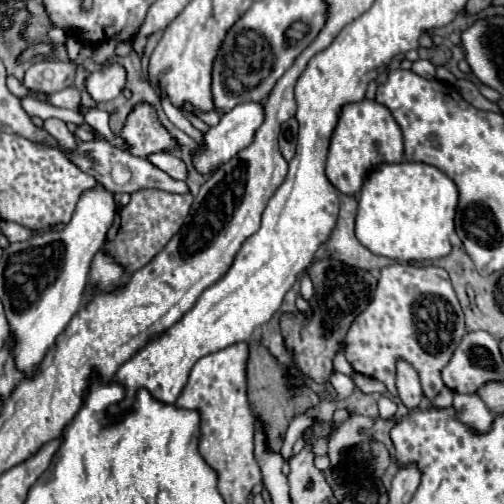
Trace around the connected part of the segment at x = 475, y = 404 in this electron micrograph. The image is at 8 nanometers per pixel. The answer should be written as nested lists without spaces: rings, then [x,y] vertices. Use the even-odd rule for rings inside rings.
[[[454,393],[454,409],[456,409],[458,419],[466,423],[468,427],[488,431],[492,425],[494,413],[482,403],[482,399],[476,393],[474,395]]]

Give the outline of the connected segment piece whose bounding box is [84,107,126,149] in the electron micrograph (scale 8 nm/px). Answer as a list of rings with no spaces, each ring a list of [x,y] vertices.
[[[88,109],[84,111],[84,119],[88,125],[92,125],[94,129],[98,129],[112,145],[116,145],[118,149],[126,149],[126,143],[122,139],[118,139],[110,129],[108,129],[108,113],[106,111],[100,111],[100,109]]]

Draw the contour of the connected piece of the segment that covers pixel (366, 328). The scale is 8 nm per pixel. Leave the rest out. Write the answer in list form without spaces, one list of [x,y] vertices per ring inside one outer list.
[[[394,263],[390,267],[380,269],[376,297],[352,323],[352,327],[346,335],[344,355],[346,355],[348,363],[358,373],[382,381],[392,395],[396,395],[396,385],[394,385],[394,381],[396,381],[396,361],[406,359],[420,373],[424,395],[428,399],[434,399],[440,393],[440,389],[444,387],[440,371],[450,361],[452,351],[456,349],[456,345],[460,343],[464,333],[466,333],[464,313],[462,313],[462,307],[456,299],[456,293],[452,289],[448,273],[442,267],[434,267],[434,265],[418,267],[418,265],[410,265],[410,263]]]

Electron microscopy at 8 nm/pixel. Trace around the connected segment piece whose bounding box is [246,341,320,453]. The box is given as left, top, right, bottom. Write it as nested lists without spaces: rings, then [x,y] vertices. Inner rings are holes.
[[[258,341],[250,343],[250,359],[248,359],[248,399],[250,399],[250,407],[256,415],[256,419],[262,423],[264,433],[266,433],[266,443],[268,449],[278,453],[284,441],[284,433],[288,429],[288,423],[300,415],[302,411],[306,411],[306,407],[318,407],[320,397],[308,389],[308,387],[286,387],[286,367],[278,365],[276,359],[268,353],[268,349],[264,349]]]

